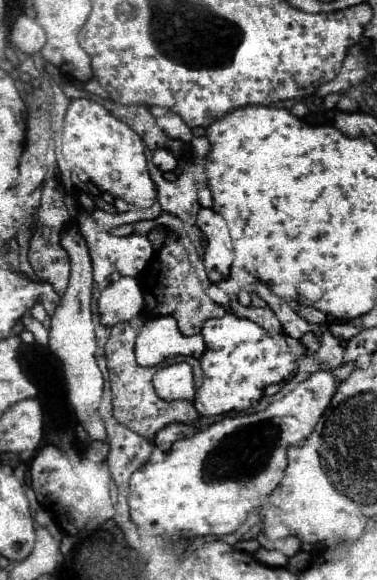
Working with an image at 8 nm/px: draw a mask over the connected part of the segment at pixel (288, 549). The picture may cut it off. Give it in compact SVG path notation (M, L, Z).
M289 535L289 537L285 537L285 539L279 539L279 541L275 543L275 549L281 551L283 555L287 555L287 557L293 557L293 555L301 549L301 539Z

